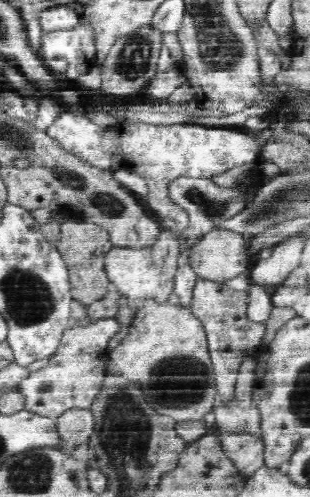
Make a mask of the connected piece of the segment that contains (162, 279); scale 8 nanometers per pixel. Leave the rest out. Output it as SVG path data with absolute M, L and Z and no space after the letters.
M165 230L158 241L144 249L113 246L106 254L106 273L114 288L119 289L127 298L127 304L137 312L147 299L165 302L174 292L178 270L179 241L176 231Z

